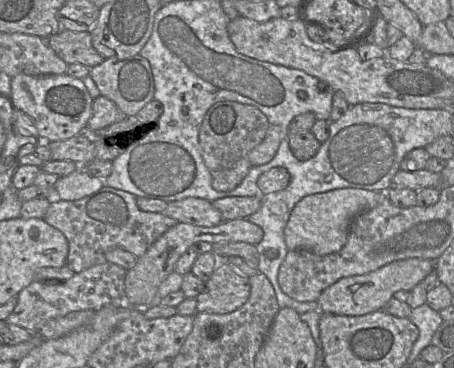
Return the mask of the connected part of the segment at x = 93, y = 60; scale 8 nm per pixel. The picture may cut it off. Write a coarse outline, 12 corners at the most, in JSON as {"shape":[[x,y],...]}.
{"shape":[[61,28],[46,41],[68,65],[105,59],[88,31]]}

